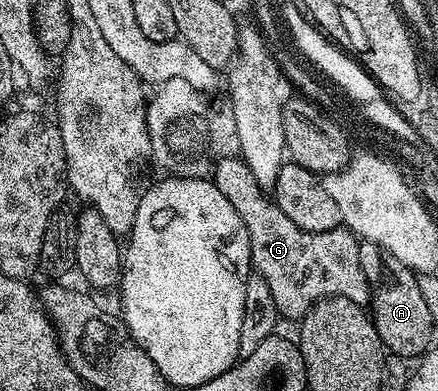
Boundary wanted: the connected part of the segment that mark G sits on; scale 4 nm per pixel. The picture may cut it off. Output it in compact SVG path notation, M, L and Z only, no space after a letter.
M234 154L220 160L213 168L213 184L235 206L235 214L243 218L247 226L247 238L251 246L251 268L267 282L271 298L278 313L289 320L300 321L320 300L328 296L342 296L362 306L371 300L369 283L359 266L359 250L362 241L348 228L332 228L322 232L305 232L279 206L273 203L266 189L255 182L247 162Z

